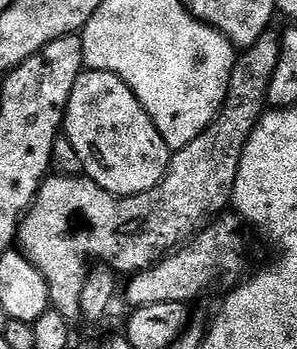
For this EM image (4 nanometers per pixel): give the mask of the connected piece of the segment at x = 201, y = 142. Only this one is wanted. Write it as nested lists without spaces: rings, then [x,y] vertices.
[[[267,31],[255,44],[248,46],[244,50],[245,53],[236,58],[233,63],[233,70],[229,76],[229,90],[225,92],[225,101],[221,105],[221,110],[217,112],[212,123],[206,127],[203,132],[195,139],[191,139],[191,143],[187,143],[187,147],[176,150],[169,158],[169,170],[166,171],[165,177],[158,185],[151,187],[151,191],[146,193],[136,193],[130,197],[118,197],[116,193],[109,193],[103,187],[99,187],[99,183],[95,183],[90,177],[84,175],[78,176],[58,176],[49,175],[41,182],[39,191],[35,195],[35,199],[29,204],[29,210],[21,218],[21,224],[17,227],[16,244],[19,246],[20,252],[25,254],[25,258],[34,265],[43,275],[43,279],[49,288],[49,304],[59,315],[63,315],[66,321],[73,323],[80,318],[81,308],[79,307],[79,295],[83,295],[83,287],[87,276],[87,266],[89,260],[94,257],[94,262],[104,263],[108,268],[112,269],[118,275],[132,275],[141,273],[144,269],[150,269],[152,265],[157,264],[162,257],[174,252],[182,243],[194,238],[206,225],[209,224],[211,218],[219,213],[226,212],[227,206],[230,204],[233,196],[233,184],[237,178],[239,171],[239,159],[243,155],[243,151],[247,147],[247,139],[251,139],[251,131],[255,131],[255,127],[259,123],[261,114],[267,109],[267,94],[269,92],[269,84],[275,75],[275,67],[281,58],[281,37],[273,34],[273,31]]]

